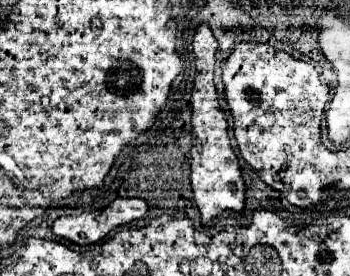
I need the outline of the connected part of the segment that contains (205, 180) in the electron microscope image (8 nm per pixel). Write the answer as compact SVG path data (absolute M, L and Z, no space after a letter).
M199 26L193 38L193 52L195 52L195 86L191 94L193 104L193 150L191 150L191 188L193 198L201 214L201 224L207 224L211 218L219 216L225 210L235 210L243 214L245 210L245 182L241 176L239 160L231 148L229 132L227 132L227 118L219 106L217 90L213 84L213 64L217 52L217 40L209 26Z

